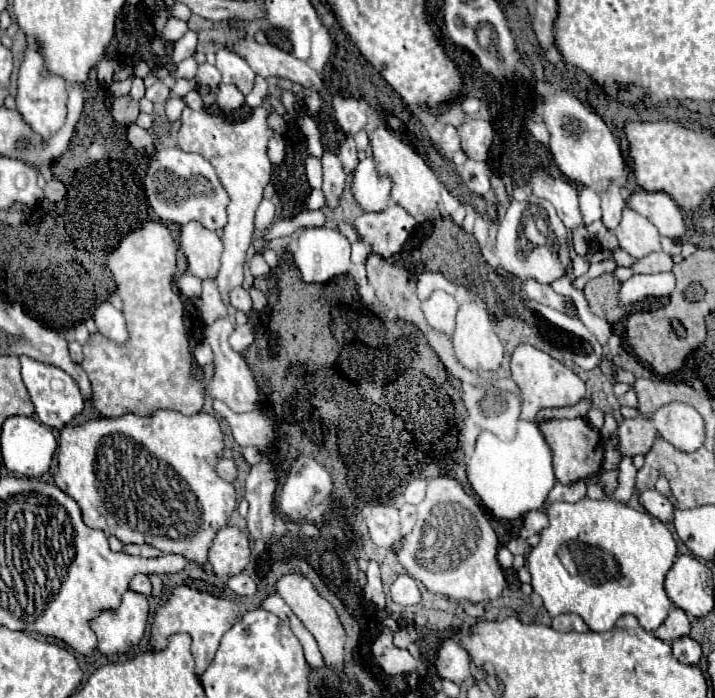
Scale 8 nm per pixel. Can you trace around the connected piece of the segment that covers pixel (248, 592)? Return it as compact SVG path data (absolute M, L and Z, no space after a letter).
M240 572L236 576L230 576L228 578L228 586L236 594L240 594L240 596L252 596L256 592L256 584L254 584L254 580L246 572Z

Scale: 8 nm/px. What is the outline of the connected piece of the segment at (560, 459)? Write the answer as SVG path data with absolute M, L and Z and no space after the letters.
M550 418L540 422L538 428L554 454L554 474L560 484L574 484L600 472L604 462L604 442L600 432L586 418L572 418L572 420Z

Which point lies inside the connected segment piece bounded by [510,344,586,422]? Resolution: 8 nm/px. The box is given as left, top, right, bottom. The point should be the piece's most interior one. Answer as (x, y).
(545, 383)

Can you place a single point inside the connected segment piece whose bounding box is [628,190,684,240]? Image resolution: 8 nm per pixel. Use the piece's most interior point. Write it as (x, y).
(656, 206)

